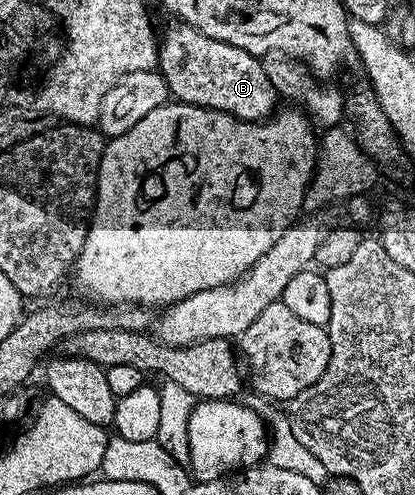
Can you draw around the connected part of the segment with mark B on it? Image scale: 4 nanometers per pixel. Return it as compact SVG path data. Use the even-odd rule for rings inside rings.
M178 18L168 19L167 29L162 29L159 42L159 62L157 71L167 83L167 91L180 104L196 104L202 108L212 108L235 116L239 120L262 122L276 111L275 103L281 100L275 91L273 82L269 82L269 74L265 74L263 60L249 54L245 50L237 50L237 46L229 46L229 42L217 42L217 38L209 38L209 34L201 34L193 26L189 26Z

